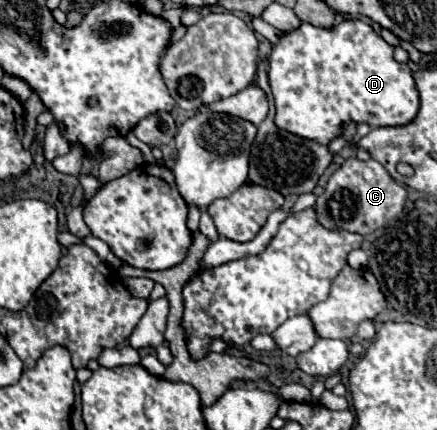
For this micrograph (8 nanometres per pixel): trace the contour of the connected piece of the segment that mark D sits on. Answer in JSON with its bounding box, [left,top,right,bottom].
[267,18,421,144]

